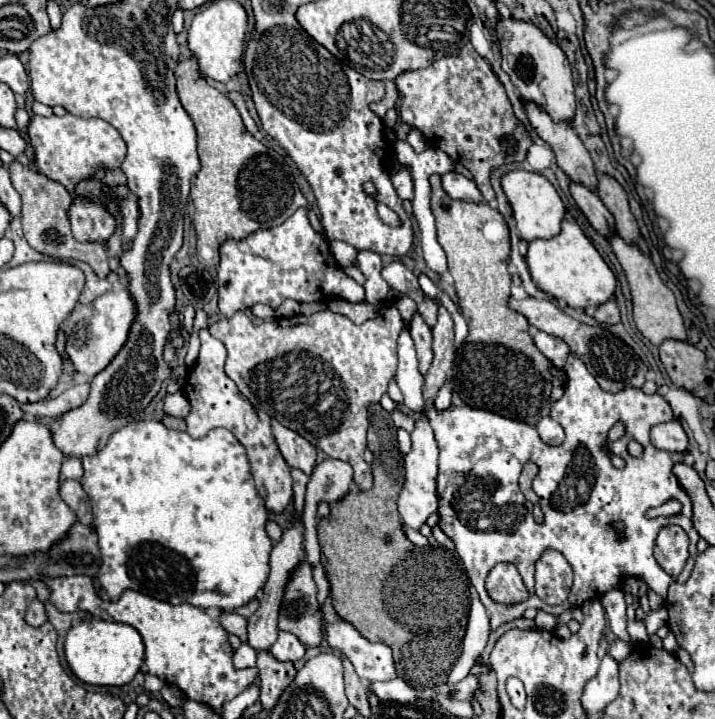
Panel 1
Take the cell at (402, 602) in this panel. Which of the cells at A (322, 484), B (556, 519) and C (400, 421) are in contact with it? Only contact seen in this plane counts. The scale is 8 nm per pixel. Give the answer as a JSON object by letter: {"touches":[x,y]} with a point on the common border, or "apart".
{"A":{"touches":[322,563]},"B":{"touches":[463,569]},"C":{"touches":[393,422]}}

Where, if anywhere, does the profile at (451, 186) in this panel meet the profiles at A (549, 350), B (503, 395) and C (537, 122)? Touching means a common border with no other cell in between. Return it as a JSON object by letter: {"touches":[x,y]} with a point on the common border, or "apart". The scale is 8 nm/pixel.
{"A":"apart","B":{"touches":[455,198]},"C":"apart"}

